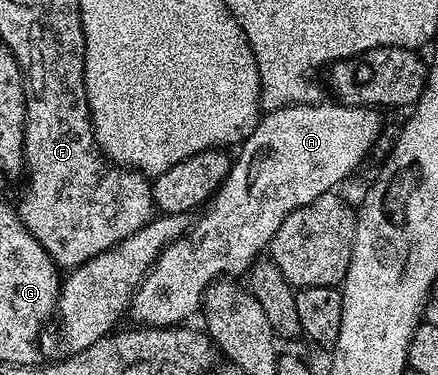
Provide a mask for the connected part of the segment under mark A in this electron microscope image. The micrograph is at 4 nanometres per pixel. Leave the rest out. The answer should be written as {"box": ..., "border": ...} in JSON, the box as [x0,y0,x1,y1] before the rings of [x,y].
{"box":[130,103,381,327],"border":[[[309,103],[307,105],[283,105],[281,109],[269,109],[267,112],[261,116],[260,122],[256,124],[254,127],[254,131],[248,136],[248,138],[242,142],[242,144],[239,146],[238,152],[240,154],[237,155],[237,157],[234,157],[234,160],[231,162],[228,174],[226,175],[226,179],[223,183],[220,184],[219,189],[216,190],[215,193],[212,195],[211,201],[207,202],[206,208],[199,214],[201,215],[200,218],[193,220],[191,222],[190,228],[187,233],[183,233],[183,235],[180,236],[177,241],[171,241],[171,243],[168,244],[164,250],[160,252],[160,257],[157,259],[154,264],[152,264],[152,270],[148,272],[144,276],[143,281],[141,281],[140,286],[136,288],[135,295],[132,296],[132,304],[130,306],[130,317],[133,317],[133,322],[139,323],[141,326],[144,327],[176,327],[179,326],[181,323],[187,322],[184,321],[187,319],[188,316],[191,315],[192,312],[199,310],[202,305],[202,298],[204,295],[204,292],[208,290],[209,285],[212,284],[213,281],[219,281],[221,278],[223,278],[225,275],[244,275],[247,274],[248,270],[251,269],[253,261],[257,260],[271,246],[272,243],[272,237],[275,235],[275,233],[278,231],[278,227],[282,227],[282,219],[286,219],[286,215],[290,215],[290,211],[294,211],[298,207],[306,207],[306,203],[314,203],[314,199],[318,199],[318,195],[322,195],[323,193],[331,193],[333,190],[335,190],[337,187],[336,185],[340,185],[343,183],[344,180],[347,179],[348,176],[351,175],[352,172],[355,171],[356,168],[359,167],[360,164],[364,161],[364,156],[367,155],[368,152],[372,149],[372,144],[375,143],[376,140],[380,137],[380,113],[381,110],[376,107],[361,107],[358,105],[342,105],[339,103],[331,103],[332,105],[324,105],[325,103]]]}

